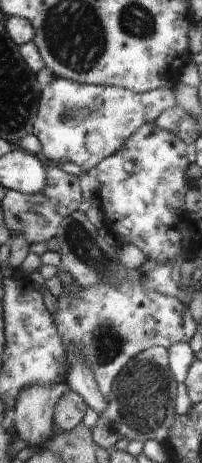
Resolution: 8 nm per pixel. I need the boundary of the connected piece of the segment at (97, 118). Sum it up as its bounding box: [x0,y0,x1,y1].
[32,77,177,171]

